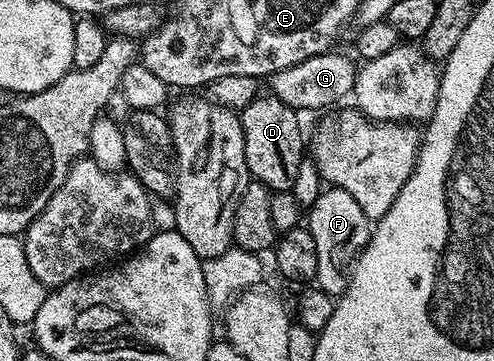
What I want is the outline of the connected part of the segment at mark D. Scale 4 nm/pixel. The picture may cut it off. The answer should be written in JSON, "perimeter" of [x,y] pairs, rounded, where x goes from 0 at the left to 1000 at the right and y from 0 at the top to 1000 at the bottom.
{"perimeter":[[[553,260],[520,263],[484,313],[498,393],[498,460],[504,490],[526,501],[551,532],[587,532],[603,460],[619,438],[619,366],[607,357],[603,310]]]}

